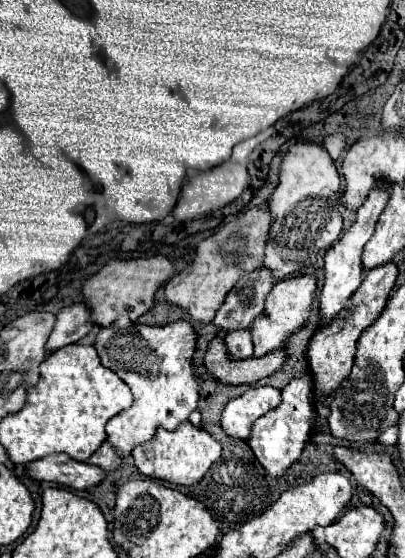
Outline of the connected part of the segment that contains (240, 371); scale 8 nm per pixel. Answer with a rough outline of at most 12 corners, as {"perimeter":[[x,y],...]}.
{"perimeter":[[221,336],[209,342],[203,364],[215,382],[253,384],[277,372],[283,350],[233,362]]}

